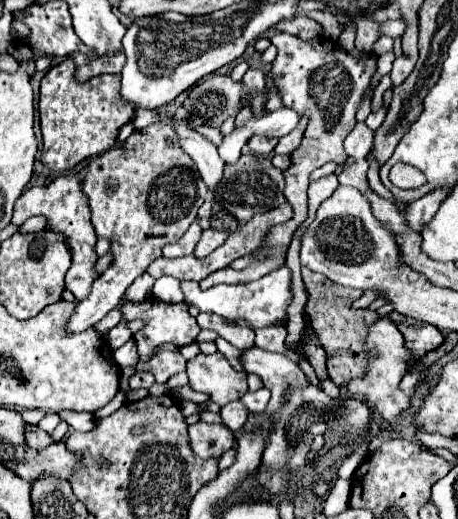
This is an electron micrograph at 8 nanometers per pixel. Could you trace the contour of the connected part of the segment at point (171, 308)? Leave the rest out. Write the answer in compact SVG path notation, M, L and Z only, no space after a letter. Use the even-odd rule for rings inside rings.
M147 299L143 303L125 303L123 307L123 317L125 319L143 319L147 325L137 331L133 335L137 347L139 347L139 355L141 355L141 361L147 361L151 355L153 355L153 349L161 343L173 343L175 347L183 347L183 345L189 345L195 341L197 333L199 333L199 325L195 321L195 317L189 315L187 311L189 307L185 303L161 303L157 299Z

